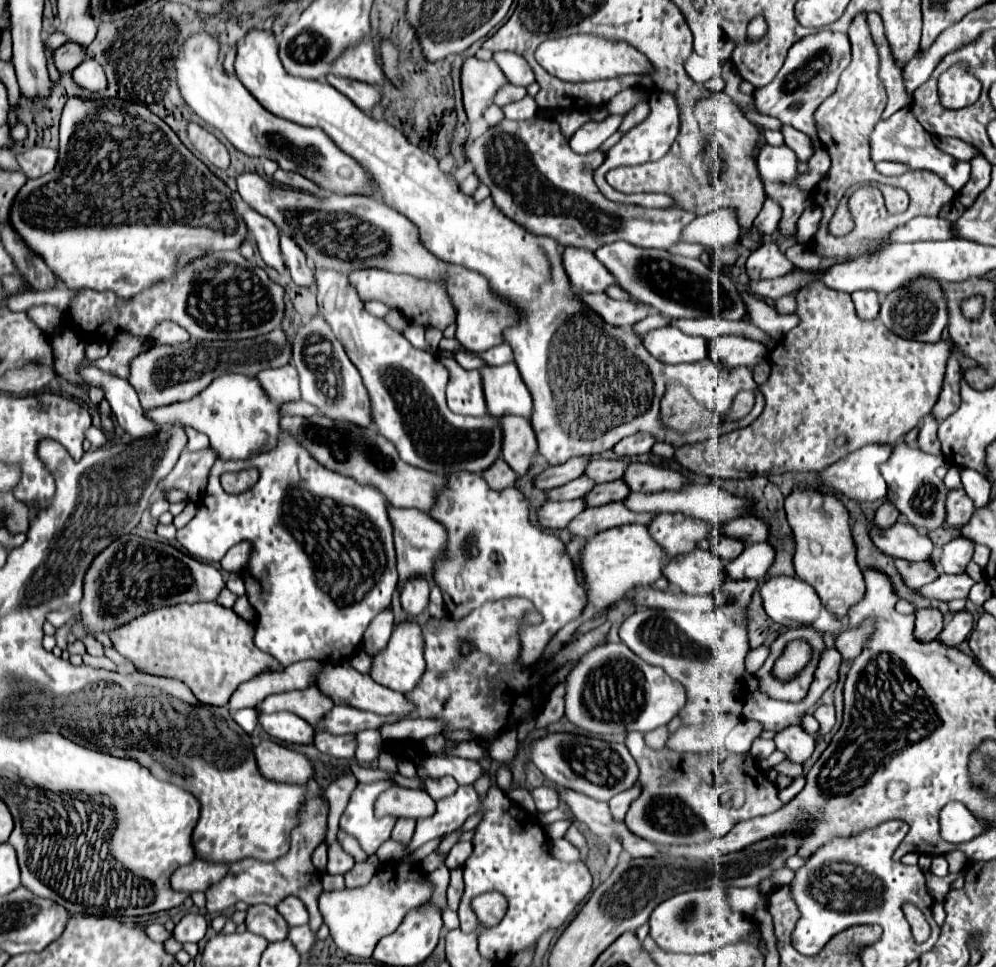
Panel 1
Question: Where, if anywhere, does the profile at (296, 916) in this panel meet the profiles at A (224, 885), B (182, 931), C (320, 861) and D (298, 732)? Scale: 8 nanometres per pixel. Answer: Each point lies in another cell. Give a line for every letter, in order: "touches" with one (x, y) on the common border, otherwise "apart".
A: touches (303, 903)
B: apart
C: apart
D: apart

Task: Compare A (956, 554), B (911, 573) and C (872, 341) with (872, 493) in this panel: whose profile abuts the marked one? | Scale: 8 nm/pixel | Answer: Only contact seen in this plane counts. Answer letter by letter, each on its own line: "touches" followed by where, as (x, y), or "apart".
A: apart
B: apart
C: touches (857, 450)

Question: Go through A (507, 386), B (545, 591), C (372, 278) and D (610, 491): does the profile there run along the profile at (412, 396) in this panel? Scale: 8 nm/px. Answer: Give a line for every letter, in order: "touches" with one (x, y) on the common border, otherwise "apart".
A: touches (494, 415)
B: touches (465, 471)
C: touches (355, 289)
D: apart

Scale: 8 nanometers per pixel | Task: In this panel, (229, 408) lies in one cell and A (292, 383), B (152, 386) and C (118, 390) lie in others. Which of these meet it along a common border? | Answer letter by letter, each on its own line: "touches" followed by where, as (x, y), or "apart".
A: touches (265, 391)
B: touches (201, 390)
C: touches (149, 420)

